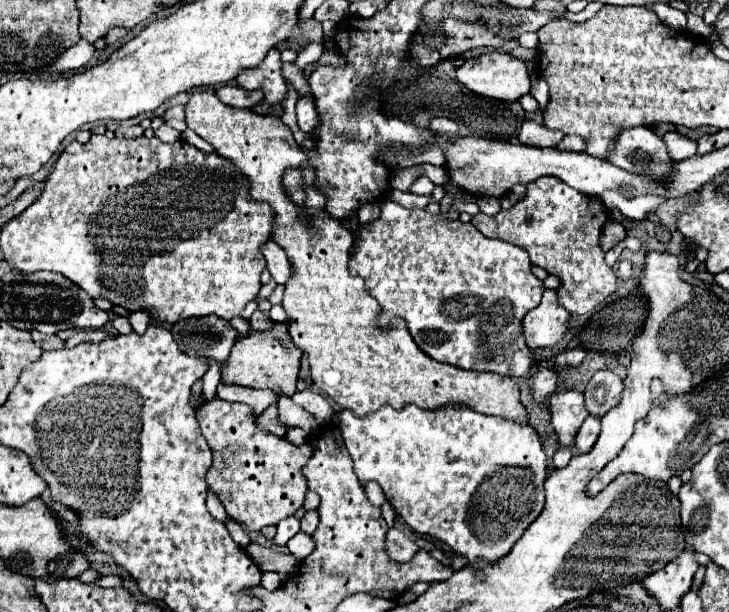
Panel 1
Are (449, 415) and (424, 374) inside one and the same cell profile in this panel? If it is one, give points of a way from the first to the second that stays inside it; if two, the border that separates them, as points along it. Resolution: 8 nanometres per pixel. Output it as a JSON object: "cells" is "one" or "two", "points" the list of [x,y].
{"cells":"two","points":[[400,411],[403,410],[403,407],[410,404],[429,411],[439,410],[447,405],[458,405],[459,407],[471,408],[476,412],[489,415]]}

